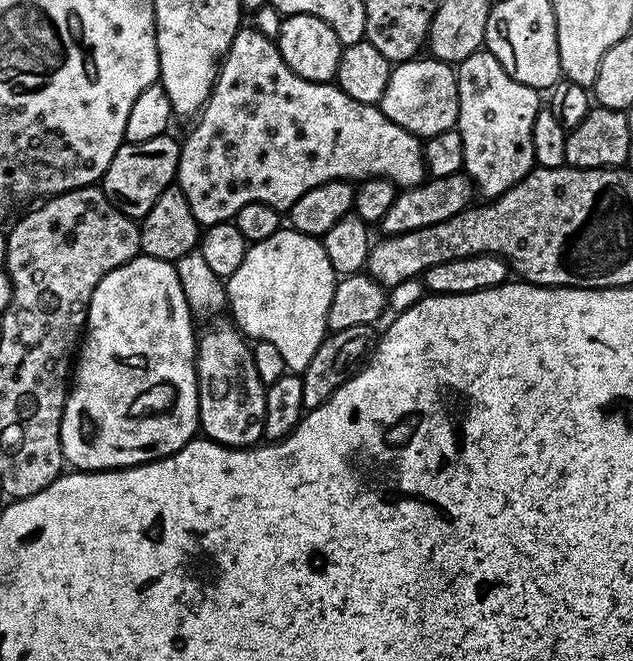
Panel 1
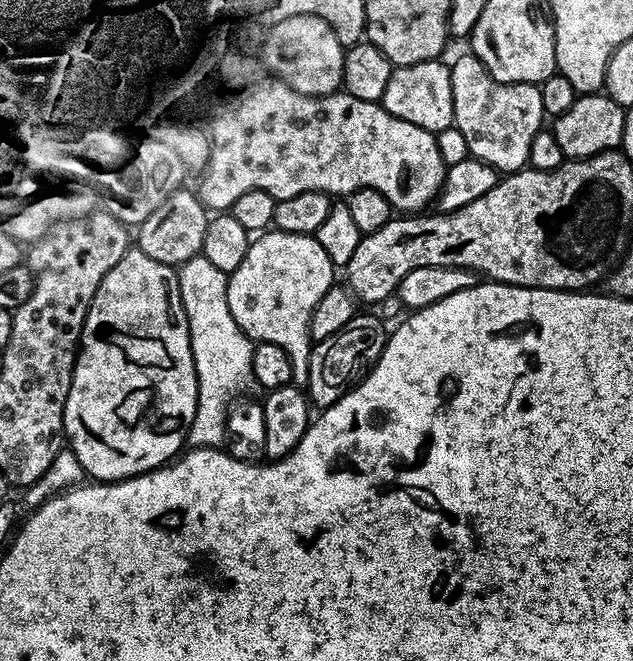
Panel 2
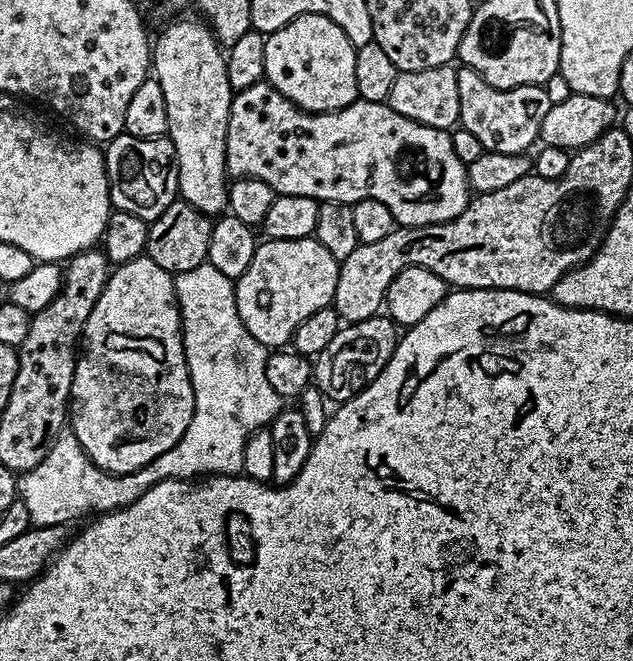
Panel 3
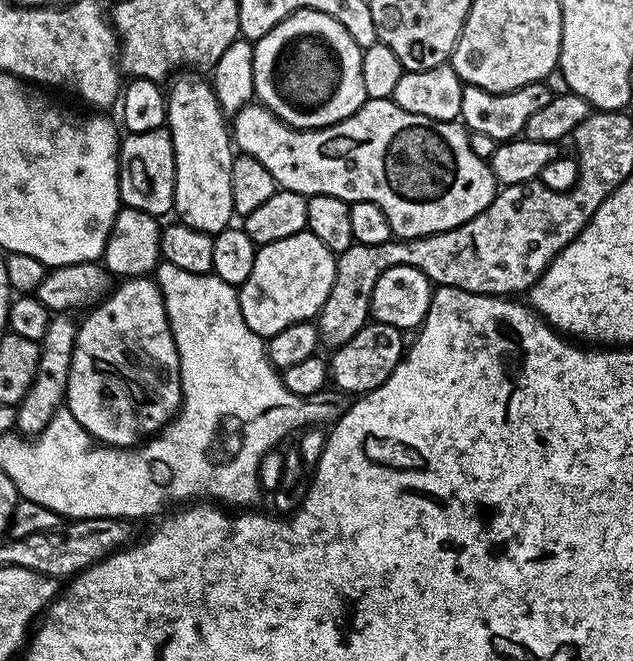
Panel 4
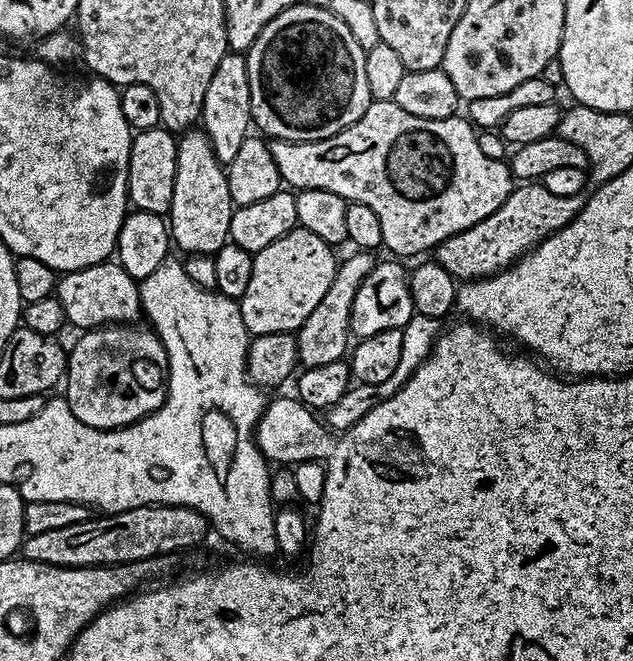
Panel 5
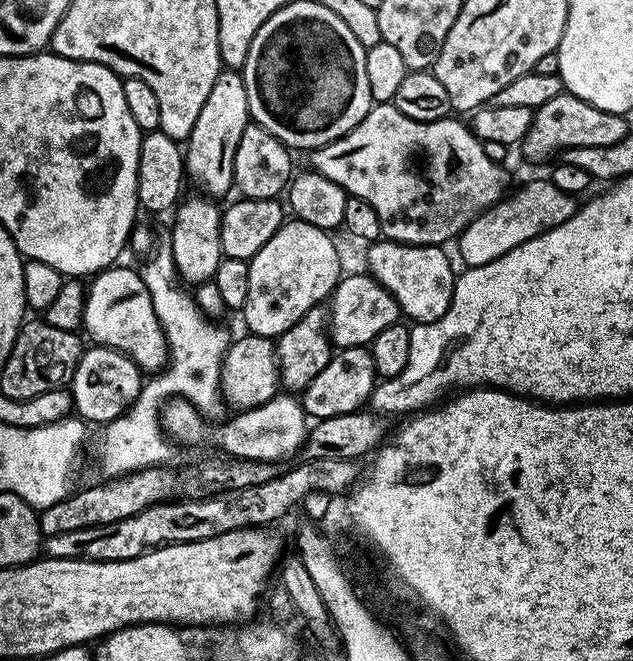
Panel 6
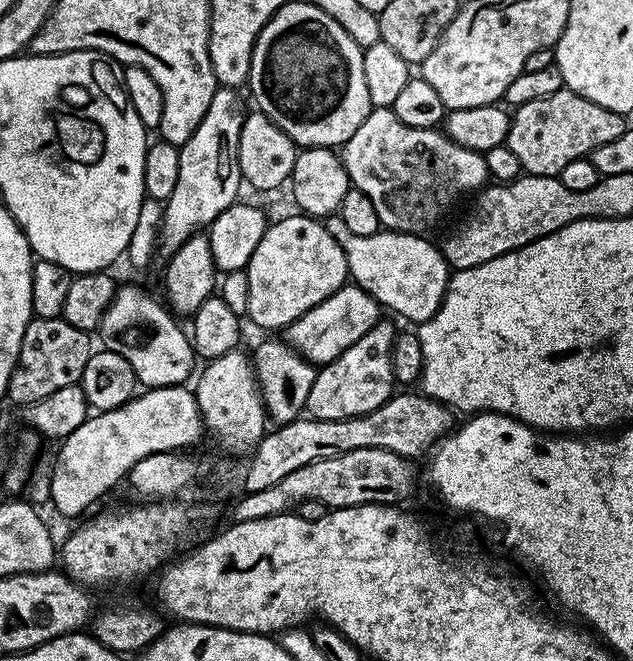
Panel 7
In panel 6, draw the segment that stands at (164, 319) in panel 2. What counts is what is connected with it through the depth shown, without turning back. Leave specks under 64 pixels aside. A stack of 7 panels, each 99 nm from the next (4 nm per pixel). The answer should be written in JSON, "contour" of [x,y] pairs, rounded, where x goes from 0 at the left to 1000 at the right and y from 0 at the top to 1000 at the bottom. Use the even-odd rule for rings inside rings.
{"contour":[[[145,523],[141,528],[141,533],[139,528],[128,531],[126,546],[114,567],[111,592],[118,622],[134,637],[163,644],[172,635],[194,629],[220,602],[224,564],[210,545],[177,526]]]}

